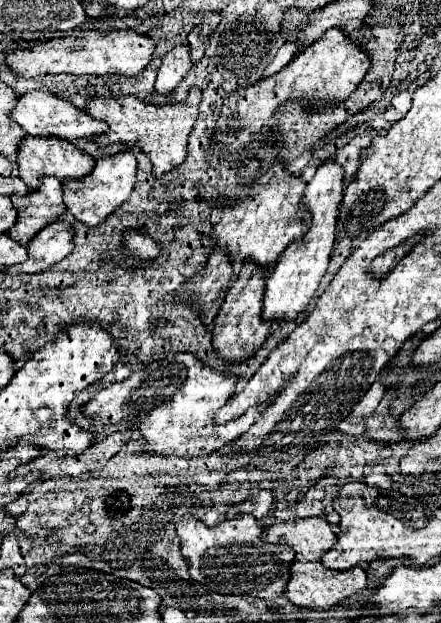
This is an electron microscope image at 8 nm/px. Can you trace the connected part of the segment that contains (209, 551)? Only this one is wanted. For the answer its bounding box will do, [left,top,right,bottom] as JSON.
[176,516,294,598]

